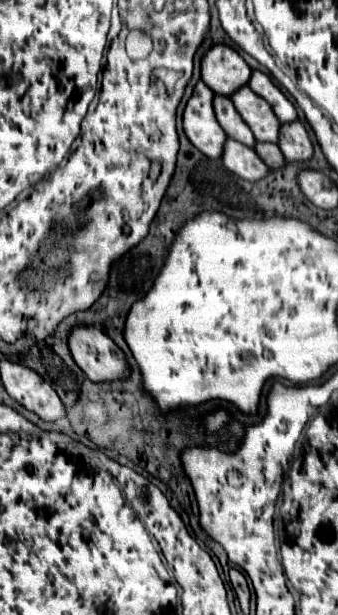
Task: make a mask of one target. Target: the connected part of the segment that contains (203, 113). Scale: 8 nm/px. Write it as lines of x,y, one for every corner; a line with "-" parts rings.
199,81
193,89
191,99
183,111
183,129
187,139
207,157
219,159
223,153
223,143
227,139
225,131
213,113
213,91

